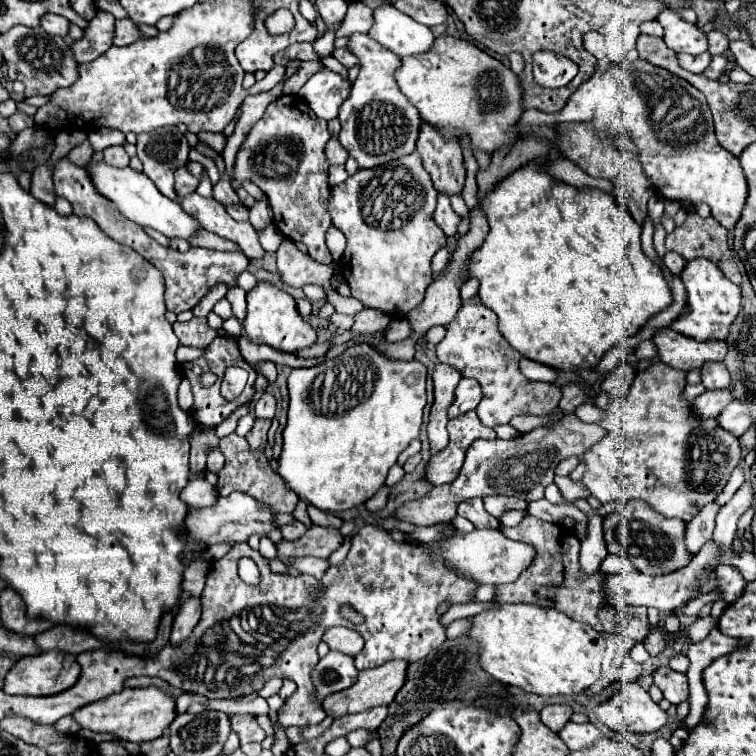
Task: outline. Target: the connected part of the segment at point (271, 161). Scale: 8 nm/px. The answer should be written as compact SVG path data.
M281 96L267 106L265 116L255 122L245 136L235 156L231 182L233 190L239 190L243 182L257 184L271 204L273 222L281 234L289 240L303 242L309 254L323 264L333 262L325 246L325 232L331 224L331 218L327 210L329 162L323 150L329 138L327 122L317 118L303 100Z

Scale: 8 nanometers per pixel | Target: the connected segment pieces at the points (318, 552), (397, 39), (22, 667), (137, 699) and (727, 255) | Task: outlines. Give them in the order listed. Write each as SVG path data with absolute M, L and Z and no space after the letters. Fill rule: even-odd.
M313 524L307 534L303 534L299 540L293 542L279 542L279 560L287 560L289 556L317 556L317 558L327 558L333 550L337 550L343 542L343 536L337 528L325 528Z
M383 2L373 10L373 26L367 34L397 56L427 52L435 40L435 34L427 26L401 14L391 2Z
M43 652L37 656L25 656L15 662L15 666L5 674L3 690L7 694L25 694L25 696L49 696L71 688L79 676L81 668L75 656L65 652Z
M125 688L119 694L111 694L89 706L83 706L81 710L75 710L73 718L81 728L93 732L107 732L117 736L119 740L141 744L159 738L163 730L173 722L175 700L169 694L161 692L159 688Z
M691 214L683 226L667 234L667 250L681 254L687 260L707 258L717 264L721 272L735 284L741 284L741 274L733 260L727 242L727 230L715 218L701 218Z

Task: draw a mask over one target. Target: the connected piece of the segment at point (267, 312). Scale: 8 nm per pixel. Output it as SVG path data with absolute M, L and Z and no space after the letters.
M257 280L257 284L247 292L247 316L243 320L243 332L251 342L267 344L283 352L295 352L315 342L315 330L299 316L295 300L267 280Z

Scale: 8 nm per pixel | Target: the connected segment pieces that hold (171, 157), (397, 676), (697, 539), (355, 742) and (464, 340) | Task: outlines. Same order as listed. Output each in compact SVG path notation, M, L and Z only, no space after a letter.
M163 126L137 136L137 156L143 162L143 172L171 200L177 200L173 172L187 164L187 154L189 144L175 126Z
M397 660L397 662L387 662L379 668L371 670L361 670L357 682L341 690L337 694L329 694L329 698L323 700L323 710L327 716L345 716L345 714L355 714L363 712L375 706L387 706L397 690L405 682L405 670L407 662Z
M711 502L699 510L699 514L687 522L687 532L685 532L685 542L691 554L697 554L701 546L713 536L715 530L715 516L717 510L721 510L719 502Z
M355 730L347 734L347 740L355 748L355 746L365 746L373 736L377 736L377 730Z
M477 296L465 300L455 320L447 324L447 334L437 344L437 356L441 362L455 366L463 376L475 378L481 384L483 400L475 410L479 420L487 427L508 424L513 416L519 414L547 416L557 408L561 400L559 386L547 382L531 382L519 372L517 364L521 354L517 354L517 350L505 342L497 326L497 316L485 308Z

